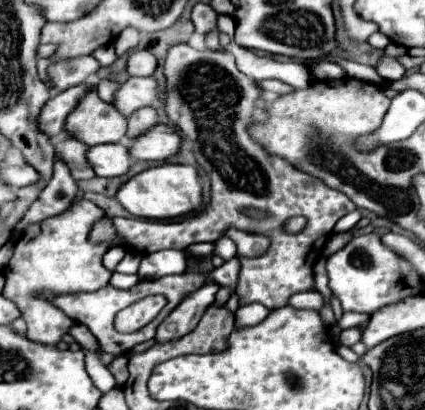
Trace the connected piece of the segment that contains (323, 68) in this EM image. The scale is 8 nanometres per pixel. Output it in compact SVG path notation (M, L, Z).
M319 62L319 64L315 64L313 66L313 76L317 78L317 80L335 80L335 78L343 78L343 76L347 76L347 72L345 72L345 68L341 66L341 64L335 64L335 62Z

